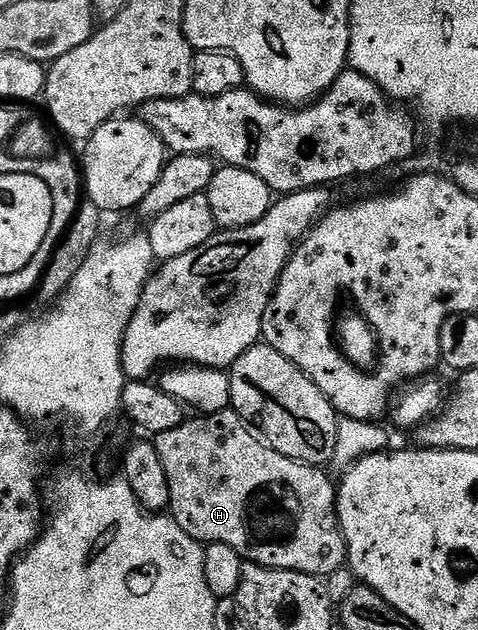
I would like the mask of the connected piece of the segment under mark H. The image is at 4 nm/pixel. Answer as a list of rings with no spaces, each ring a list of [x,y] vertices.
[[[231,408],[219,410],[213,414],[200,414],[192,417],[184,421],[181,426],[170,428],[168,432],[157,434],[154,438],[158,448],[158,456],[162,456],[162,465],[166,468],[166,480],[170,484],[170,504],[168,505],[170,517],[176,521],[178,528],[182,528],[182,532],[186,532],[186,536],[190,536],[195,542],[201,544],[209,542],[226,544],[228,547],[234,548],[234,552],[238,552],[245,563],[256,562],[260,566],[269,566],[275,570],[293,570],[303,574],[325,576],[324,574],[332,574],[339,566],[345,565],[344,537],[340,531],[340,522],[336,518],[337,483],[333,479],[331,482],[323,474],[325,471],[321,467],[311,466],[308,462],[299,462],[290,456],[282,456],[282,452],[278,452],[269,446],[263,438],[257,436],[253,427],[249,426]]]

